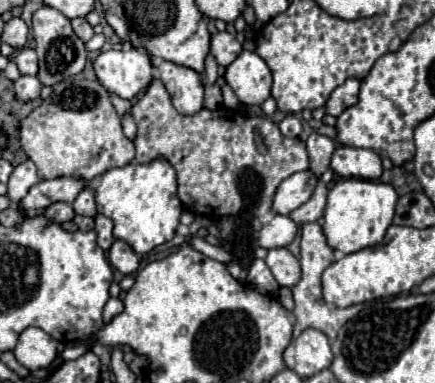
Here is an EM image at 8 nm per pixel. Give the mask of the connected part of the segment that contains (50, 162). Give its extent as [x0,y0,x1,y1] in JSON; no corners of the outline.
[20,78,134,180]

